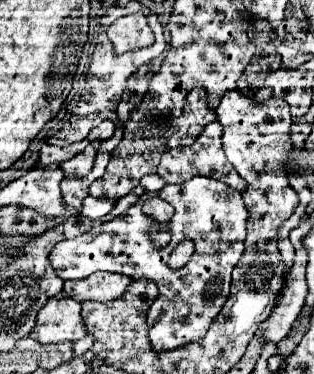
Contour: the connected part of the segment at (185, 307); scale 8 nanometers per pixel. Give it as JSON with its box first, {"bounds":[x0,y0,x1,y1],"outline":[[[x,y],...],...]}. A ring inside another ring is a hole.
{"bounds":[49,176,249,352],"outline":[[[195,176],[183,184],[165,186],[165,194],[167,202],[175,202],[175,216],[169,222],[169,232],[173,238],[165,248],[153,248],[149,232],[157,224],[141,214],[141,204],[135,204],[119,218],[103,222],[83,236],[55,244],[49,256],[61,280],[81,280],[97,270],[119,272],[133,280],[153,280],[159,288],[159,298],[149,310],[147,324],[155,352],[175,350],[181,344],[189,344],[205,336],[211,320],[217,316],[229,296],[231,264],[237,264],[239,256],[244,253],[249,218],[241,194],[213,178]],[[183,240],[191,240],[195,244],[195,254],[187,266],[181,270],[171,270],[167,266],[169,254]]]}

